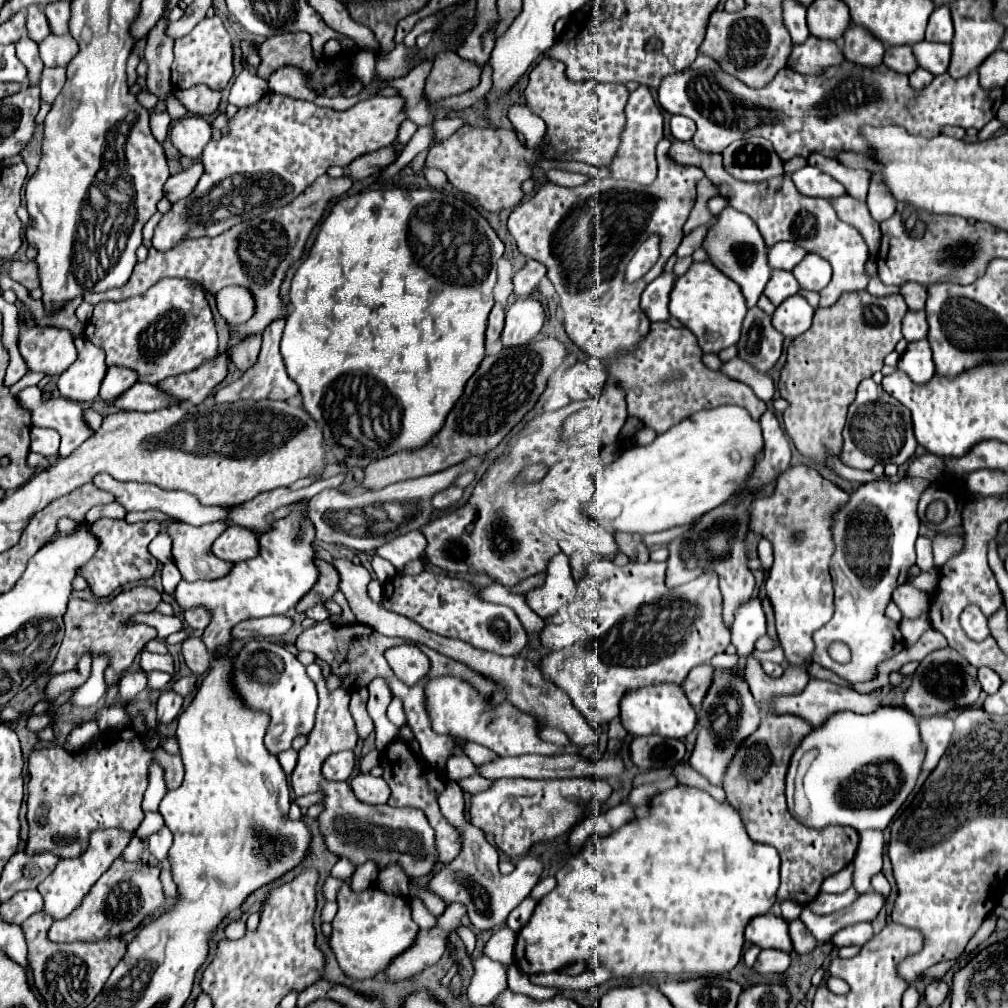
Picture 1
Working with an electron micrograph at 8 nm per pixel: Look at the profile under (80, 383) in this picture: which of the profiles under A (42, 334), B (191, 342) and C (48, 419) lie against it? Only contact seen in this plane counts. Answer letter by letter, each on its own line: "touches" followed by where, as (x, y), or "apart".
A: touches (73, 362)
B: touches (102, 350)
C: touches (72, 399)

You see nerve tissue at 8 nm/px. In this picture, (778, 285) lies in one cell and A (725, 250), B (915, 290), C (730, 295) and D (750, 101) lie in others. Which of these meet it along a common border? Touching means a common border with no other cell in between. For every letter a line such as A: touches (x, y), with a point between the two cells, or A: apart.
A: touches (767, 280)
B: apart
C: apart
D: apart

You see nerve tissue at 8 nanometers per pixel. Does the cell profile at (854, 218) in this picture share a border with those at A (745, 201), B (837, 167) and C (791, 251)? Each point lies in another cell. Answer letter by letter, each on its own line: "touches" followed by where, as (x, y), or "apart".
A: touches (859, 233)
B: touches (855, 197)
C: apart

